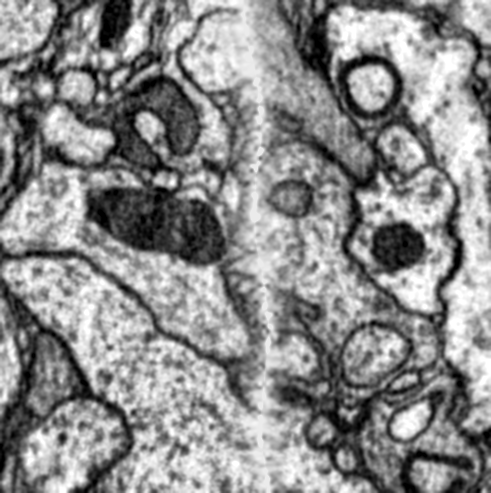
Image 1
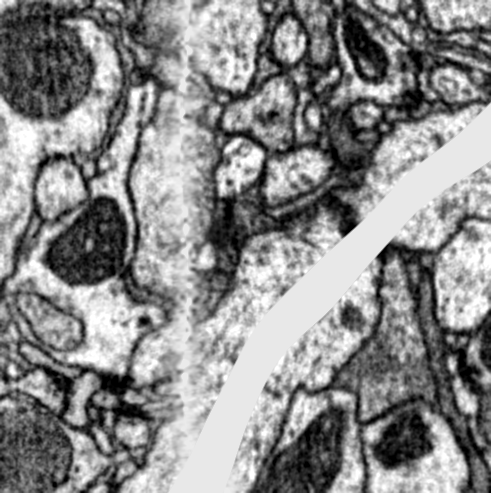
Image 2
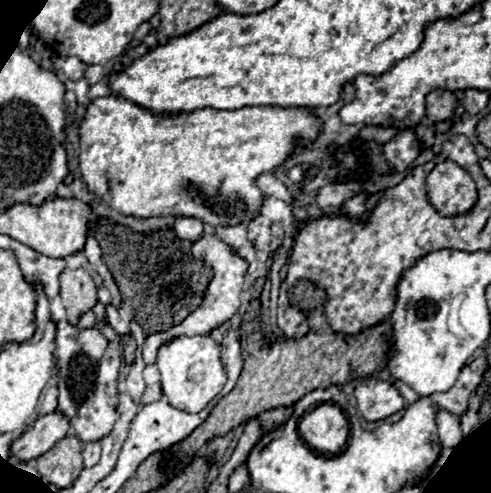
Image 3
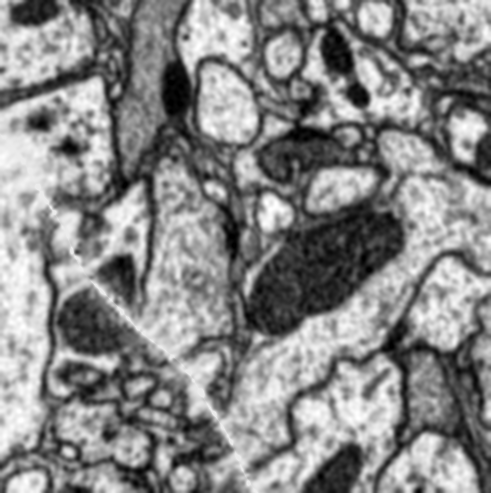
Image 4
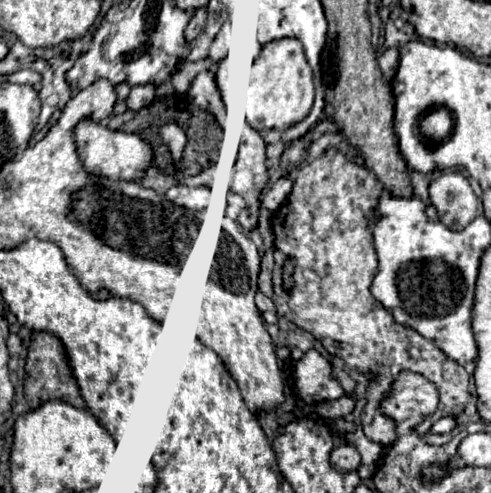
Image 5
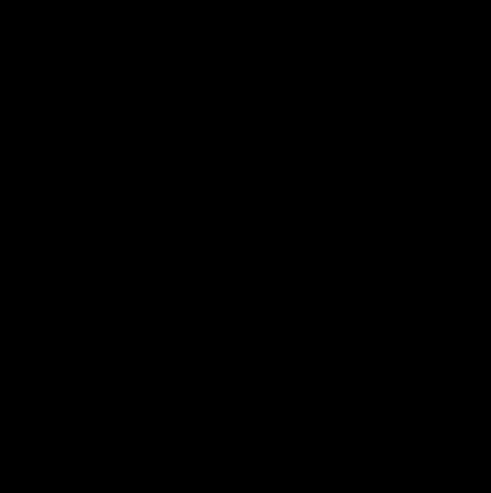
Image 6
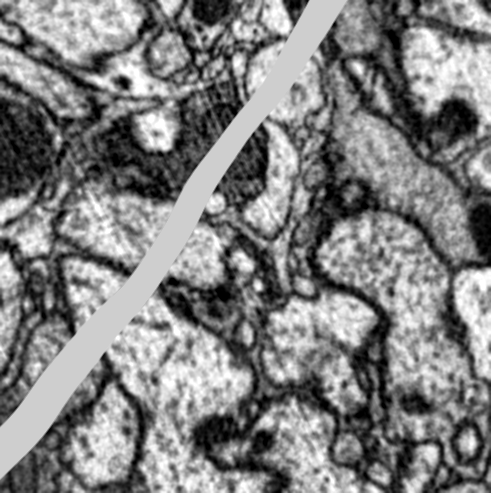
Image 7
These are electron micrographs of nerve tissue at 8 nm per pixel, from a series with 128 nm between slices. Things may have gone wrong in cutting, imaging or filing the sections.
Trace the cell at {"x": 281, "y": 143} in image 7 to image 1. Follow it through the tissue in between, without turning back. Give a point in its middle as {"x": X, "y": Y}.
{"x": 212, "y": 143}

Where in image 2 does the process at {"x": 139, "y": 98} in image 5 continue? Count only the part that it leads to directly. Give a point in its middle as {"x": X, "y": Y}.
{"x": 366, "y": 116}

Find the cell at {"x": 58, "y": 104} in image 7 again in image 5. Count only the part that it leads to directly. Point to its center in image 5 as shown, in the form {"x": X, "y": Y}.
{"x": 111, "y": 154}

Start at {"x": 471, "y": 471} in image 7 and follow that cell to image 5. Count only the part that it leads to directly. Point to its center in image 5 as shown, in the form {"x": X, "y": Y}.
{"x": 325, "y": 236}

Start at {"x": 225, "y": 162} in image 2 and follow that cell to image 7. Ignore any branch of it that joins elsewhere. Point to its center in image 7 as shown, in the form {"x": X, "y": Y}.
{"x": 215, "y": 202}

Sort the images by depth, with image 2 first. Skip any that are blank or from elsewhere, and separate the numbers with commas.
2, 4, 5, 1, 3, 7

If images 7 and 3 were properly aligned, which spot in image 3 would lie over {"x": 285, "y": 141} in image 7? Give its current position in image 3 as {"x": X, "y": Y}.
{"x": 214, "y": 322}

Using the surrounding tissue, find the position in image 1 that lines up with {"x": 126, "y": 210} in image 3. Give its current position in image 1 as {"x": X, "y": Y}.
{"x": 95, "y": 174}

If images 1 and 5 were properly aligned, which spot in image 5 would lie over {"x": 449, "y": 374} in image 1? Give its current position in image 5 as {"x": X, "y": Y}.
{"x": 476, "y": 434}

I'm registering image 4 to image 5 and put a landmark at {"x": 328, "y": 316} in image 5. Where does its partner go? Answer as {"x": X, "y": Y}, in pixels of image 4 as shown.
{"x": 186, "y": 330}

